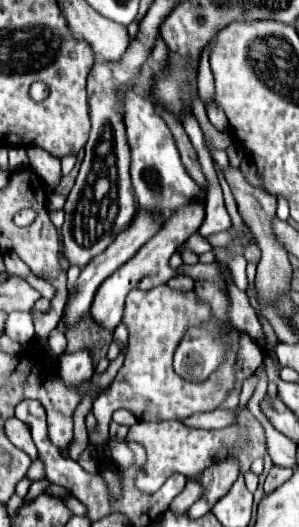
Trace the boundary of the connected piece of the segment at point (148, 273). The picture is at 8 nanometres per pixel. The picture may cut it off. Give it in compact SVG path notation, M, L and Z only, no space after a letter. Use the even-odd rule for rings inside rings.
M198 197L192 205L184 205L182 209L178 209L174 215L170 215L170 221L166 221L162 225L162 229L148 241L144 243L138 253L126 261L118 271L114 271L96 291L96 297L92 301L92 317L106 329L116 329L116 325L120 323L122 319L122 311L124 311L124 299L126 295L132 291L132 289L142 289L142 291L148 291L148 289L154 289L158 285L164 285L168 279L172 279L174 275L188 275L192 279L214 279L218 277L220 273L220 267L218 263L212 263L212 265L180 265L178 269L172 269L168 259L170 255L178 249L178 245L182 245L192 233L198 231L198 227L202 225L204 221L204 199Z

